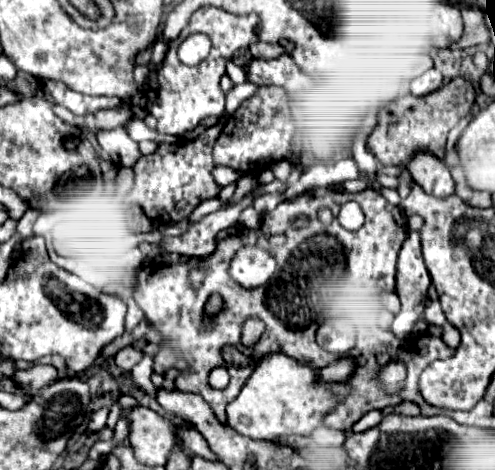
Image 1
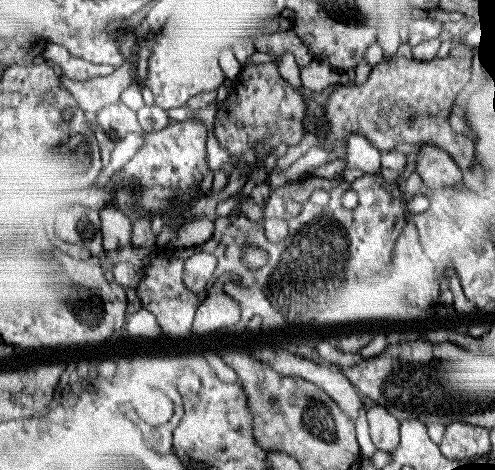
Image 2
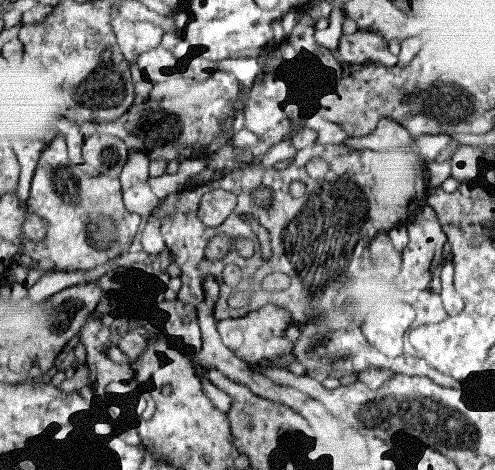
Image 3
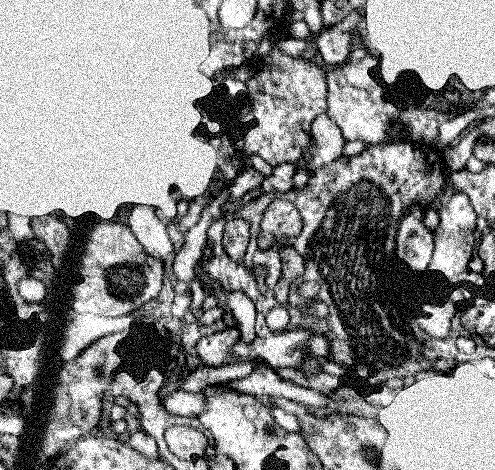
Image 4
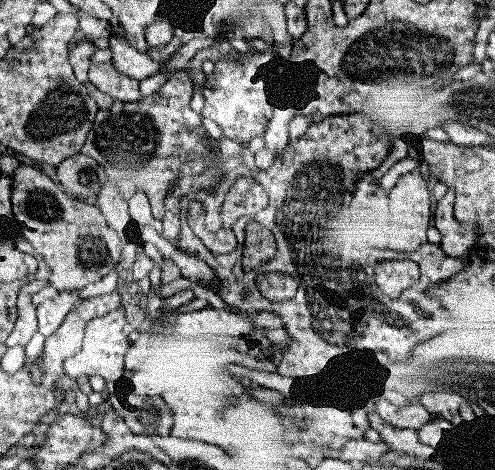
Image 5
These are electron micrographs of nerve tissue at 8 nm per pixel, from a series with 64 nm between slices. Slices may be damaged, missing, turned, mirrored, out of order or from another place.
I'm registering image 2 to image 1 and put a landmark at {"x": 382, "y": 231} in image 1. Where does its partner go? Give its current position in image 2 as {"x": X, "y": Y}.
{"x": 380, "y": 214}

